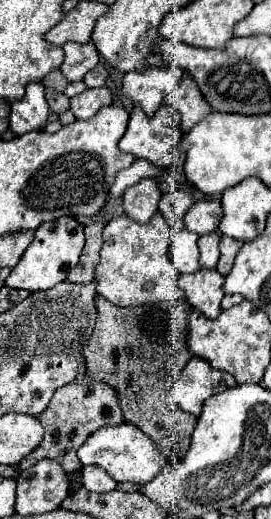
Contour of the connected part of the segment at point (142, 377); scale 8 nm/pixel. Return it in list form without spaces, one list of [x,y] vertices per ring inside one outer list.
[[[97,294],[95,306],[97,324],[89,342],[83,346],[89,374],[95,380],[107,382],[115,388],[119,406],[127,422],[139,426],[159,448],[175,452],[179,458],[183,458],[191,446],[191,432],[197,424],[197,418],[185,414],[183,424],[181,418],[177,420],[177,424],[173,424],[173,416],[169,416],[173,414],[173,410],[167,410],[159,398],[163,396],[163,382],[173,382],[173,378],[191,360],[187,348],[179,346],[179,342],[183,342],[187,334],[185,324],[189,304],[185,300],[177,300],[123,308]]]

